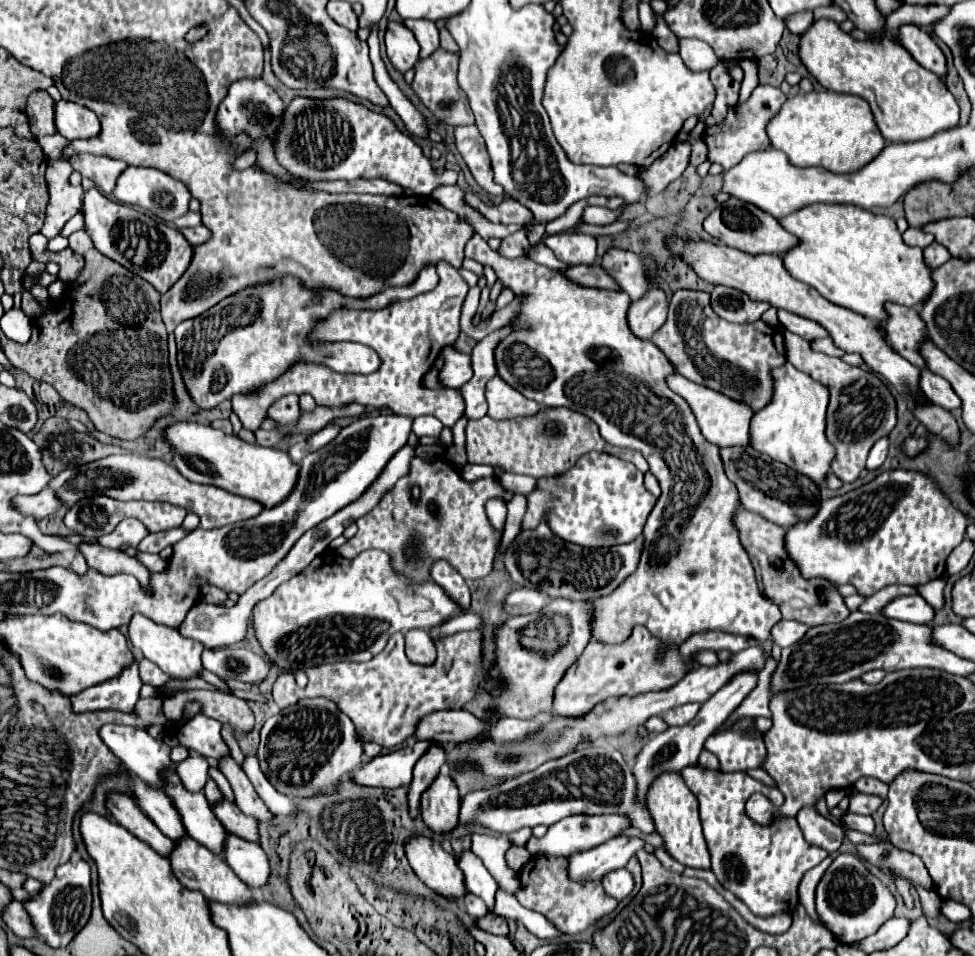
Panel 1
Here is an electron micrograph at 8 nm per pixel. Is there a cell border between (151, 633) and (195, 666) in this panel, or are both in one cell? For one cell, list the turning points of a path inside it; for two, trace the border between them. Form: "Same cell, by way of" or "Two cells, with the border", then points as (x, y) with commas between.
Same cell, by way of (189, 657)

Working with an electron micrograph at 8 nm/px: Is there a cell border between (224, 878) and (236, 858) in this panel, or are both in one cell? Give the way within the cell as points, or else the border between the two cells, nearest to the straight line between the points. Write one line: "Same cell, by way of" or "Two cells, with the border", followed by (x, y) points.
Two cells, with the border (221, 854), (225, 862), (231, 867), (231, 870), (250, 887)

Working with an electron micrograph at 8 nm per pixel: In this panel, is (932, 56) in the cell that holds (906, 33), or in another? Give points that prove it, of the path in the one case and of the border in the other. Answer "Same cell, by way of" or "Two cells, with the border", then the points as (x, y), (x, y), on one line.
Same cell, by way of (921, 58)

